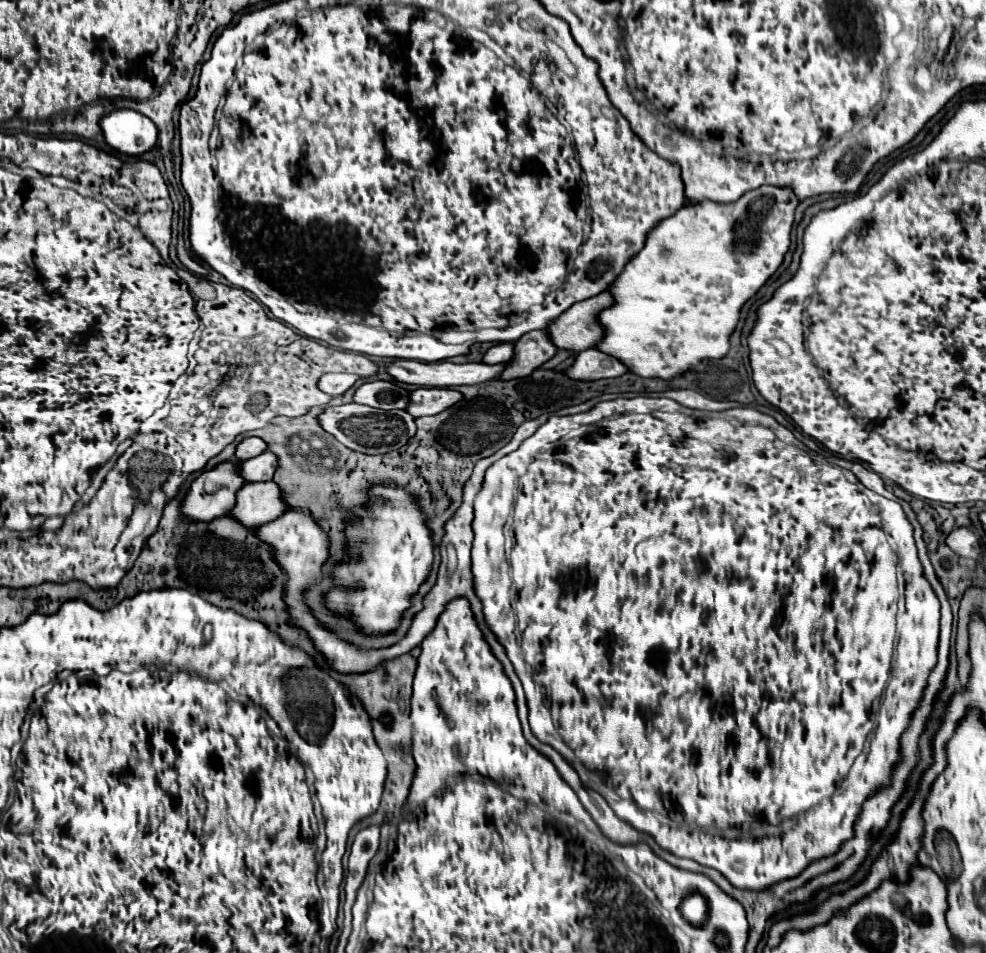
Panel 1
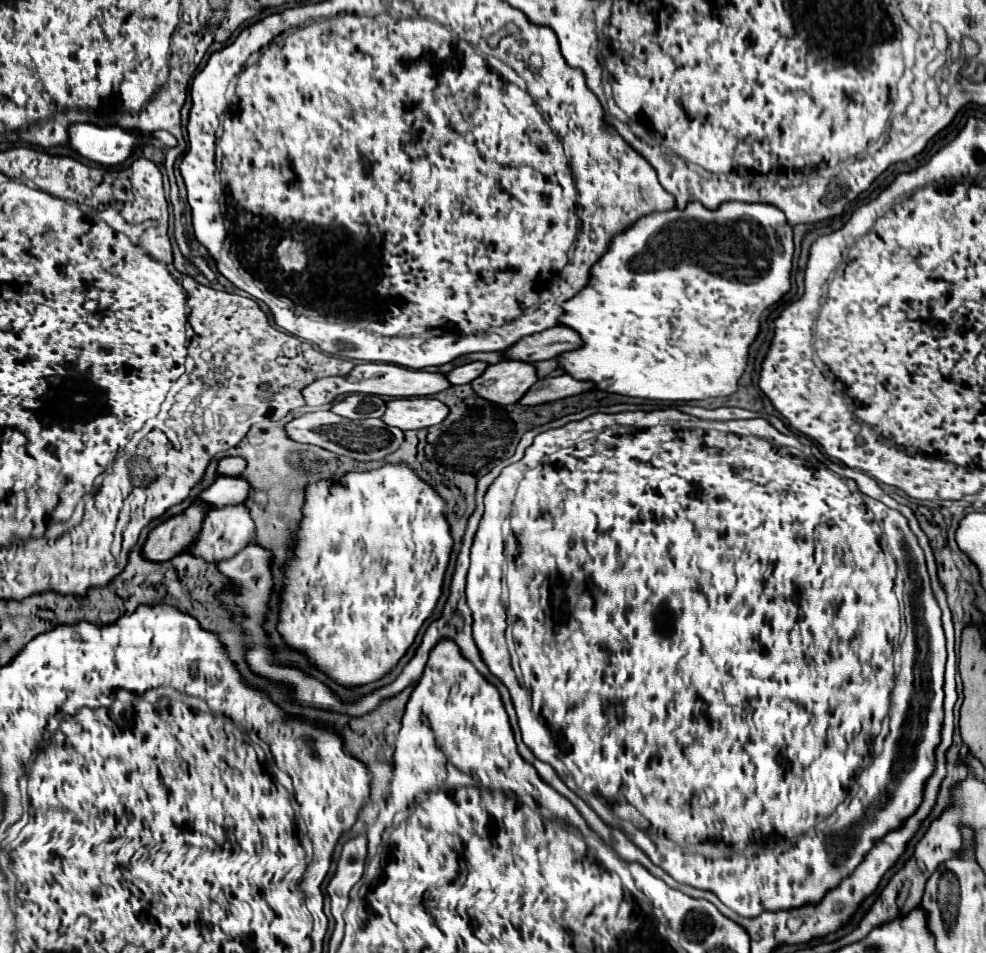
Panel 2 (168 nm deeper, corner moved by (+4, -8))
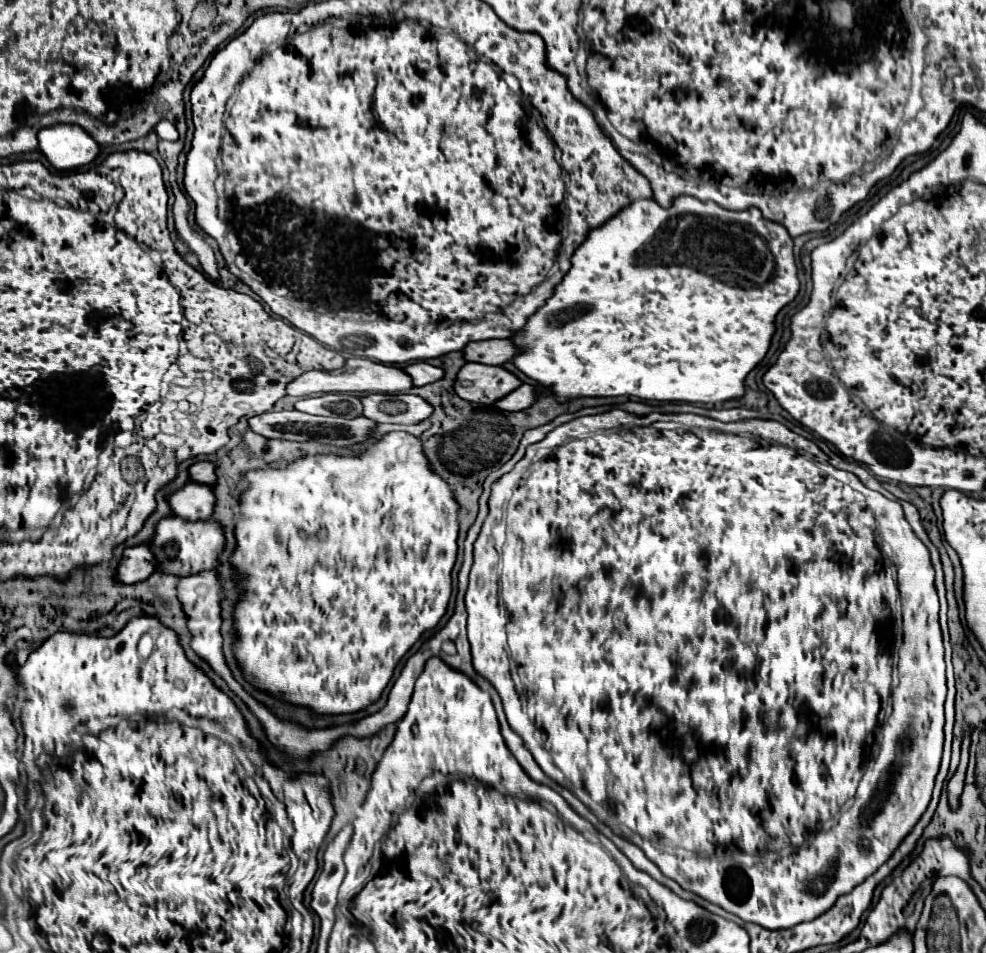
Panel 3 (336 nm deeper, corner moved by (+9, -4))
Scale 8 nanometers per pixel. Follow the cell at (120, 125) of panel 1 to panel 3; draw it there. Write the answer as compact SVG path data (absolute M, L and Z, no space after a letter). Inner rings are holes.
M49 126L49 128L39 130L37 140L39 140L41 154L45 154L45 158L55 170L73 170L73 168L85 166L93 162L99 154L97 142L91 142L91 136L83 132L81 126Z

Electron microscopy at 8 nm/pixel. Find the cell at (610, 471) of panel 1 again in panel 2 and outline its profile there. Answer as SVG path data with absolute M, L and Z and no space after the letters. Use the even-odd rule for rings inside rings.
M674 406L649 412L598 412L584 420L568 422L562 428L542 432L526 448L520 461L500 472L486 490L484 514L470 550L466 601L472 610L472 635L490 672L510 690L524 744L536 758L548 762L564 784L590 804L606 824L624 830L628 838L676 882L714 892L730 910L746 918L754 918L768 910L776 912L818 902L826 890L838 886L838 882L862 862L876 838L882 838L888 830L896 830L896 826L916 810L922 798L924 778L932 774L934 748L940 736L944 698L930 698L930 666L936 668L932 674L940 674L936 678L944 680L944 632L940 608L930 590L922 548L908 528L908 520L898 510L868 498L858 492L854 482L834 476L834 472L832 478L830 470L812 456L810 446L800 444L794 435L780 434L763 417L707 421L685 414ZM832 482L842 484L834 490ZM548 546L556 546L556 558L552 560L548 560L548 550L554 548ZM548 564L552 566L552 578L548 578ZM503 584L508 584L509 590L507 613L500 600ZM903 598L906 632L900 644ZM544 708L548 708L548 718L544 716ZM878 726L880 732L876 735ZM552 738L556 746L552 746ZM632 740L636 740L636 744L632 744ZM878 752L880 754L874 756ZM566 768L572 770L574 778ZM826 816L834 830L824 830L824 836L812 838L812 828ZM847 822L848 826L845 826ZM846 828L848 832L842 834ZM804 832L806 838L800 838Z

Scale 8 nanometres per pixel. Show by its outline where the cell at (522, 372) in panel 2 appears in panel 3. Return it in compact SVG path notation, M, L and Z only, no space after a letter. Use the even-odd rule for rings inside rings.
M471 362L459 370L453 390L459 398L467 402L491 406L499 398L513 392L517 386L521 386L519 378L503 370L501 366L485 366Z

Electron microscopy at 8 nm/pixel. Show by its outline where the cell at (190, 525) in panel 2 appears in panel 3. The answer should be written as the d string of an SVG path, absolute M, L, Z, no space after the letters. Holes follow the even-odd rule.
M147 544L125 548L123 558L115 572L115 580L121 584L137 584L147 580L153 574L153 568L155 568L155 558L147 554Z

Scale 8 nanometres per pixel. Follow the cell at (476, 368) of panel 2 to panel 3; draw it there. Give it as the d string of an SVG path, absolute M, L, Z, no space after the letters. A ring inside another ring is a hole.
M413 362L413 364L405 366L403 370L411 376L413 386L425 386L425 384L431 384L431 382L443 378L443 370L427 364L427 362Z

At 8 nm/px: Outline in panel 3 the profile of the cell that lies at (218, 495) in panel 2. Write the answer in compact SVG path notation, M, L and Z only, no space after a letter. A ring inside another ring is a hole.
M189 482L181 490L169 494L167 502L173 516L197 522L211 518L215 496L211 494L211 486L199 486L195 482Z

